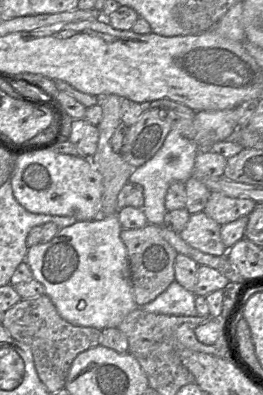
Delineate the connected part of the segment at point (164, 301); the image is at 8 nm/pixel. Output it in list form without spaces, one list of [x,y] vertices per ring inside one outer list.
[[[173,281],[168,288],[154,300],[140,307],[145,312],[177,315],[198,316],[195,308],[196,295],[183,288],[178,282]]]

